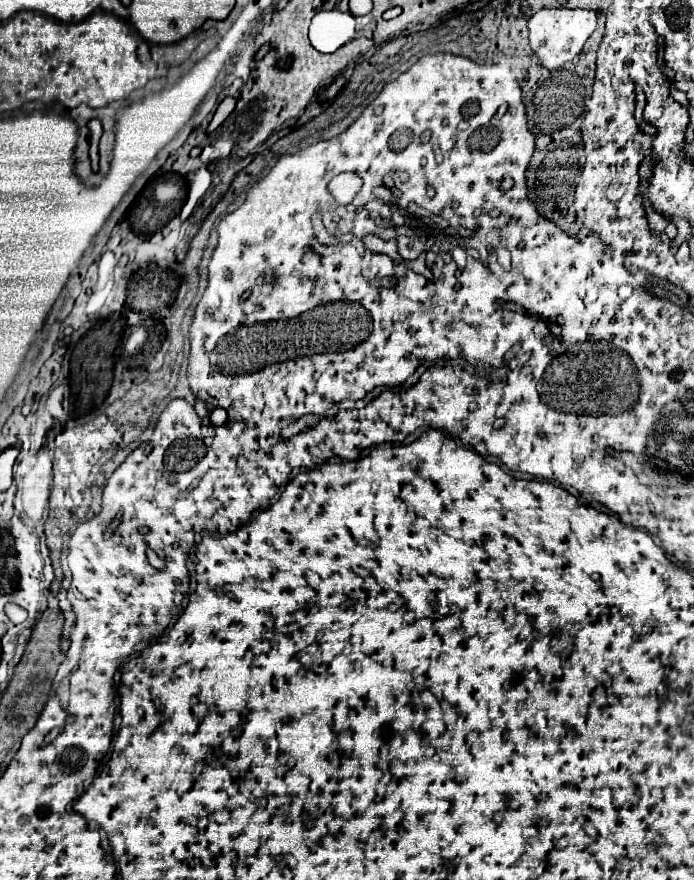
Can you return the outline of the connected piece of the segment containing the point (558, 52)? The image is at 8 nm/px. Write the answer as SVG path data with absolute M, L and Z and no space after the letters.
M541 9L529 19L529 41L539 61L549 69L561 69L569 63L595 31L597 13L591 9Z

